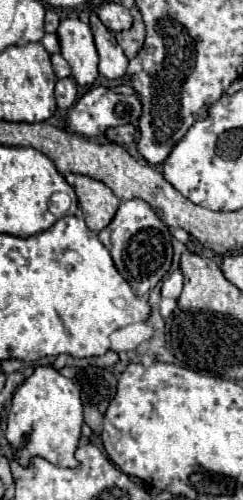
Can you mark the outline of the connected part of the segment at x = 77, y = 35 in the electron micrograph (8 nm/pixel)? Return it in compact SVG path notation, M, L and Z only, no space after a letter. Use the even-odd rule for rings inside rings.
M65 19L61 21L57 35L61 43L61 55L71 65L77 85L91 87L99 77L99 55L93 43L91 27L79 19Z

